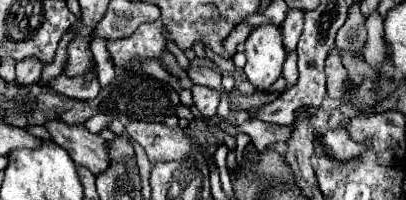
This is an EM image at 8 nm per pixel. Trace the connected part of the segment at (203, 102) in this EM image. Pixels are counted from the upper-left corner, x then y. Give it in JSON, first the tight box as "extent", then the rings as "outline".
{"extent":[192,86,220,116],"outline":[[[192,86],[194,106],[202,112],[202,116],[214,116],[220,104],[220,94],[206,86]]]}

